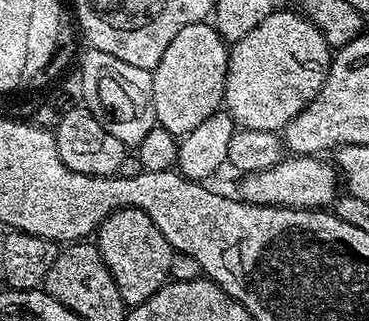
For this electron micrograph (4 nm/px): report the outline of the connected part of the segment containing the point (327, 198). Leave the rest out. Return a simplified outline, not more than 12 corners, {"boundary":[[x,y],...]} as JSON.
{"boundary":[[287,156],[240,177],[238,197],[267,207],[334,203],[336,167]]}

